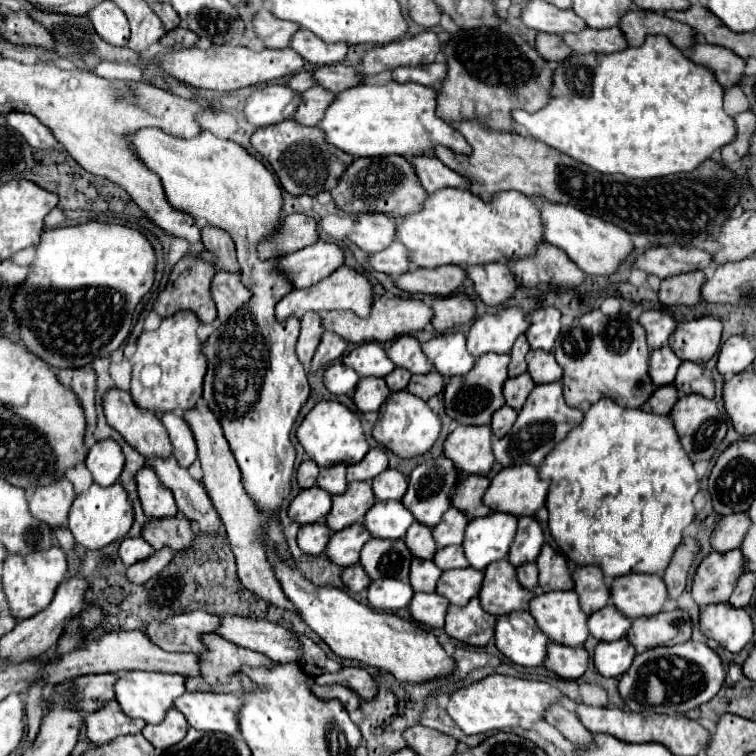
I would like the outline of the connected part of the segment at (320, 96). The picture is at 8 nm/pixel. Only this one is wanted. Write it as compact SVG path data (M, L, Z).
M319 86L309 88L307 92L303 92L303 102L299 104L293 120L305 126L317 126L331 100L335 100L335 92L327 92L327 88Z

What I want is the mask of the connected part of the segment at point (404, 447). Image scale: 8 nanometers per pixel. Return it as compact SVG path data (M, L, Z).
M393 392L385 404L379 408L379 420L373 426L373 438L383 444L387 450L401 458L413 458L413 456L423 456L425 452L431 450L435 444L437 436L441 432L441 422L437 414L431 412L431 408L411 392Z

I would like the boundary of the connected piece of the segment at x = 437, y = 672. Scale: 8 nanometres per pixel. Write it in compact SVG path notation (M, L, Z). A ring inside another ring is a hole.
M271 554L269 558L273 560L275 574L281 582L285 596L297 606L307 626L315 630L339 658L349 658L367 666L375 666L393 674L399 682L405 684L421 684L427 680L445 678L455 670L453 658L445 654L443 646L437 642L431 630L407 622L395 614L377 612L365 604L359 604L343 590L335 590L331 586L317 588L295 566L285 564L279 558L275 560L275 554Z

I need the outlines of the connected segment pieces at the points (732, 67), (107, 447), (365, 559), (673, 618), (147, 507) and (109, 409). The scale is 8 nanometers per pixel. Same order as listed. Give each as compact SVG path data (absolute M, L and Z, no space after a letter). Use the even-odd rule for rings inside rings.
M697 42L693 46L693 54L691 60L697 64L707 66L709 70L715 72L717 80L725 86L737 86L743 78L743 70L745 70L745 60L739 58L737 54L733 54L731 50L723 48L723 46L711 46L707 42Z
M107 438L107 440L99 440L93 444L93 448L87 454L85 464L97 484L111 486L117 482L125 466L125 456L121 452L121 446L115 440Z
M371 538L363 546L359 562L371 580L377 580L377 578L409 580L411 560L413 560L413 554L409 552L409 548L401 538L399 540Z
M683 610L659 612L655 616L643 616L631 620L627 640L631 640L637 654L657 648L675 646L691 638L691 618Z
M145 466L137 472L137 490L139 490L139 498L141 498L143 512L147 518L157 520L163 516L177 514L173 492L159 482L153 468Z
M119 388L109 390L105 400L103 400L103 410L105 410L109 426L113 426L141 456L145 456L145 458L169 458L169 456L173 456L171 440L167 436L167 430L161 424L161 420L151 416L151 412L143 412L143 408L139 408L133 402L129 392L119 390Z

